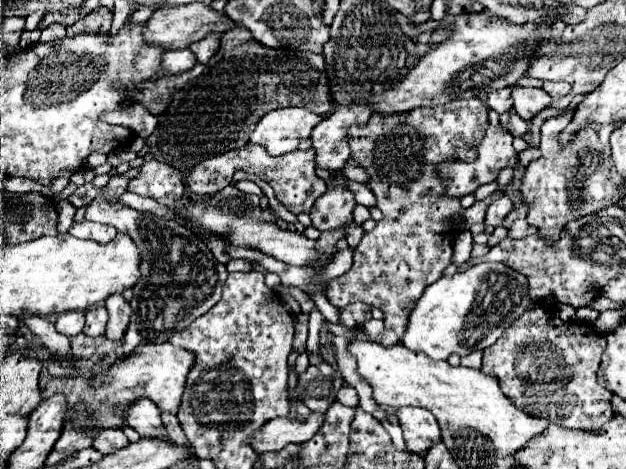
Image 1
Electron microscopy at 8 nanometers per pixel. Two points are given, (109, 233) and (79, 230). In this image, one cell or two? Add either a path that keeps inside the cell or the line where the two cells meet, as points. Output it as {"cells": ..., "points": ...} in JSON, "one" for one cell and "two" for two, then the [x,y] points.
{"cells":"one","points":[[108,234],[93,226]]}

